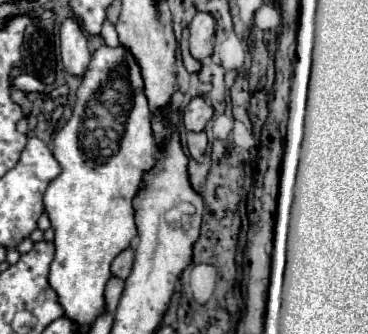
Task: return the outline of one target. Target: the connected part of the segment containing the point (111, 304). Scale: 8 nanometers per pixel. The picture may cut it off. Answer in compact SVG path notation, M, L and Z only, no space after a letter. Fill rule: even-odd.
M112 276L106 284L106 310L114 314L116 306L118 306L118 300L122 296L122 290L124 290L124 280L122 278L116 278Z

